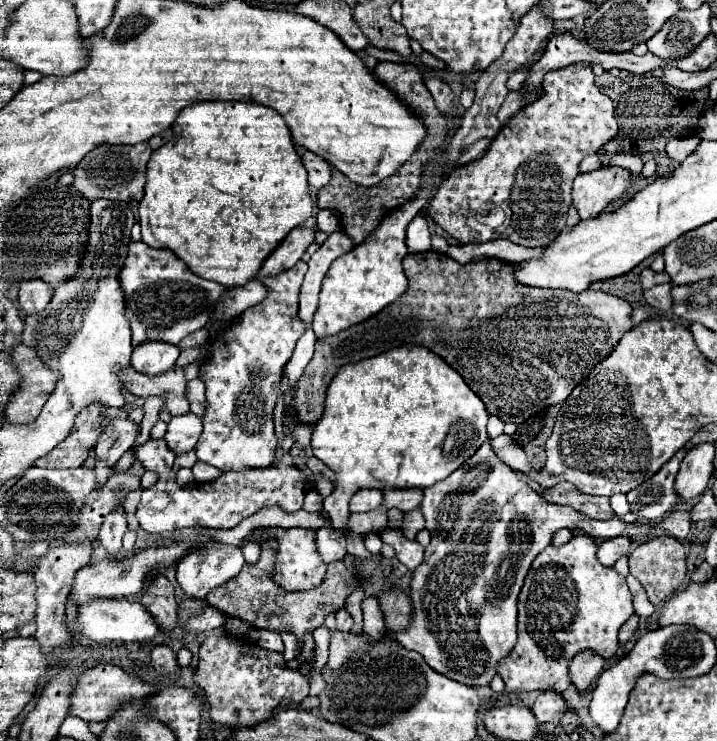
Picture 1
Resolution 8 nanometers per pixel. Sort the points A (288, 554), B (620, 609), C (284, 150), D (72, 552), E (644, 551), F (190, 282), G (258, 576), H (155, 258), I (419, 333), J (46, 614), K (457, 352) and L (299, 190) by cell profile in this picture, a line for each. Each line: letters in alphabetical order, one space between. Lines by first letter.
A
B
C L
D J
E
F H
G
I K

